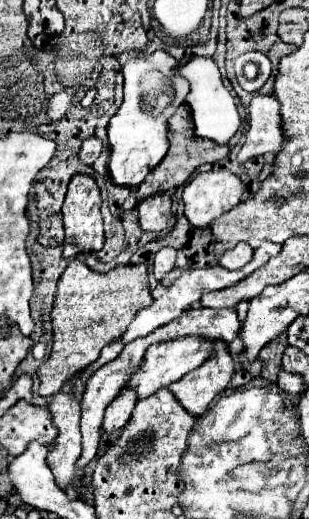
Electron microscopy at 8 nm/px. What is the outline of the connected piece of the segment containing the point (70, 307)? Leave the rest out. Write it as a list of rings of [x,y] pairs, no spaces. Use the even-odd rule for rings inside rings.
[[[71,260],[59,278],[51,310],[53,348],[49,358],[37,368],[41,380],[39,396],[53,396],[67,378],[93,364],[101,354],[101,348],[121,338],[133,316],[141,308],[151,306],[151,300],[145,264],[125,264],[101,274],[81,260]]]

